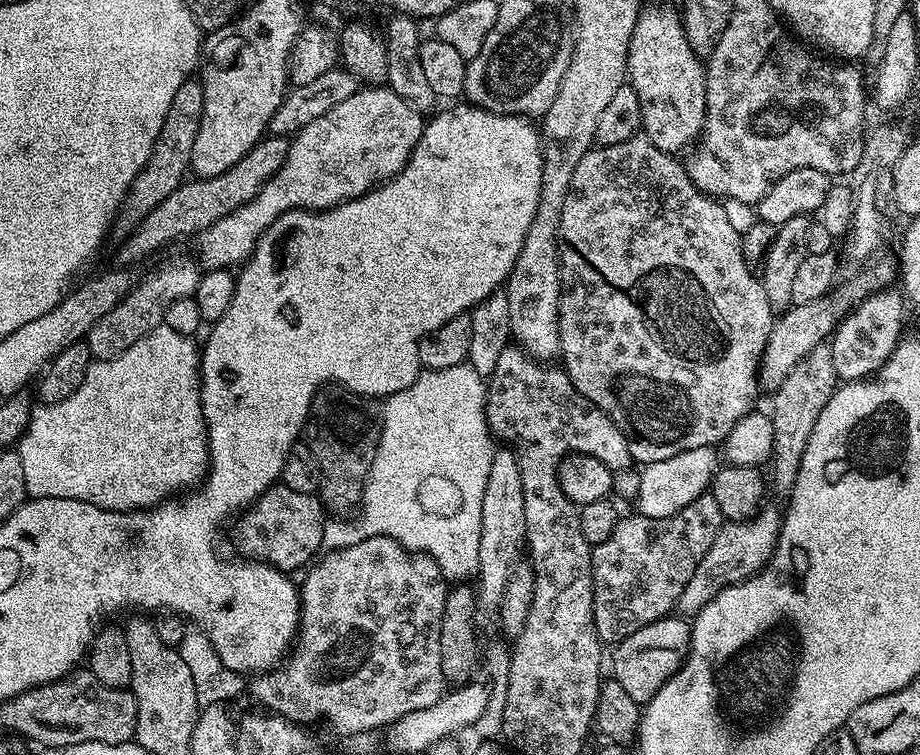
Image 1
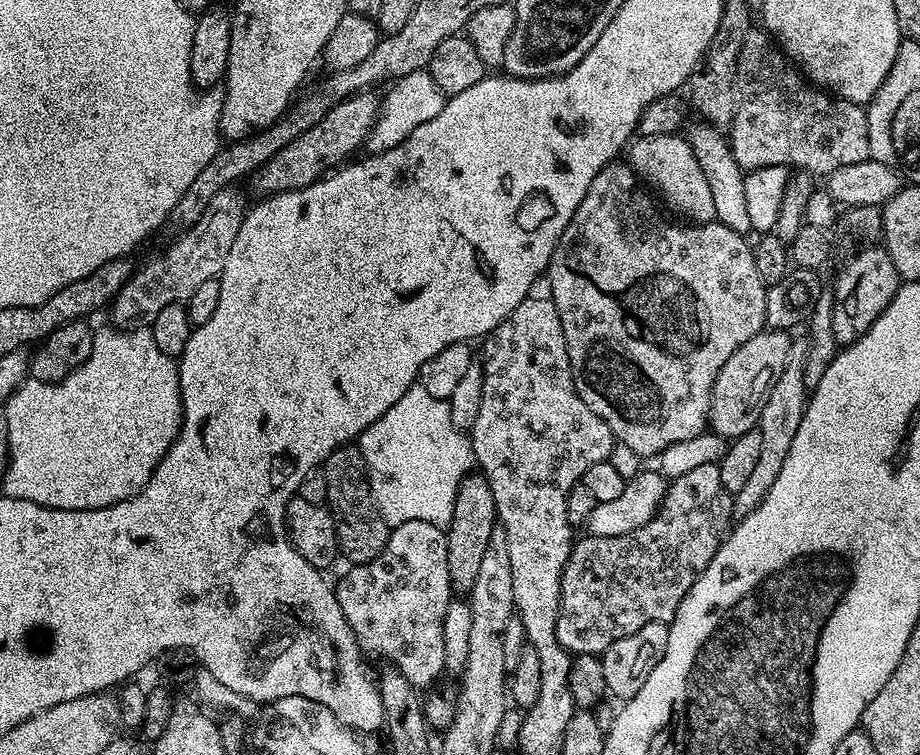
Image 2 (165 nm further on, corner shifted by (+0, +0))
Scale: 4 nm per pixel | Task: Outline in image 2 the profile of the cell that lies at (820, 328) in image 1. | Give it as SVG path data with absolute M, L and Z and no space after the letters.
M761 330L750 338L750 342L742 342L742 346L726 358L726 366L718 370L718 378L712 387L708 411L711 431L725 438L735 438L753 431L759 425L762 406L794 350L788 336L791 335L784 330Z

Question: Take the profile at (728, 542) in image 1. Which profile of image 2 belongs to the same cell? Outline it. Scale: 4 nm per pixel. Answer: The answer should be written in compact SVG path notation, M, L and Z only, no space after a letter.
M793 350L789 354L778 382L774 382L774 386L762 406L758 425L758 430L762 434L762 451L758 453L758 466L754 466L749 480L746 481L746 486L742 486L742 490L735 493L732 511L737 517L754 511L766 498L766 494L770 494L770 488L774 486L774 480L778 478L778 474L782 474L782 462L786 462L786 454L790 454L790 445L794 442L794 434L798 434L804 406L810 395L810 388L804 382L804 359L803 351Z

